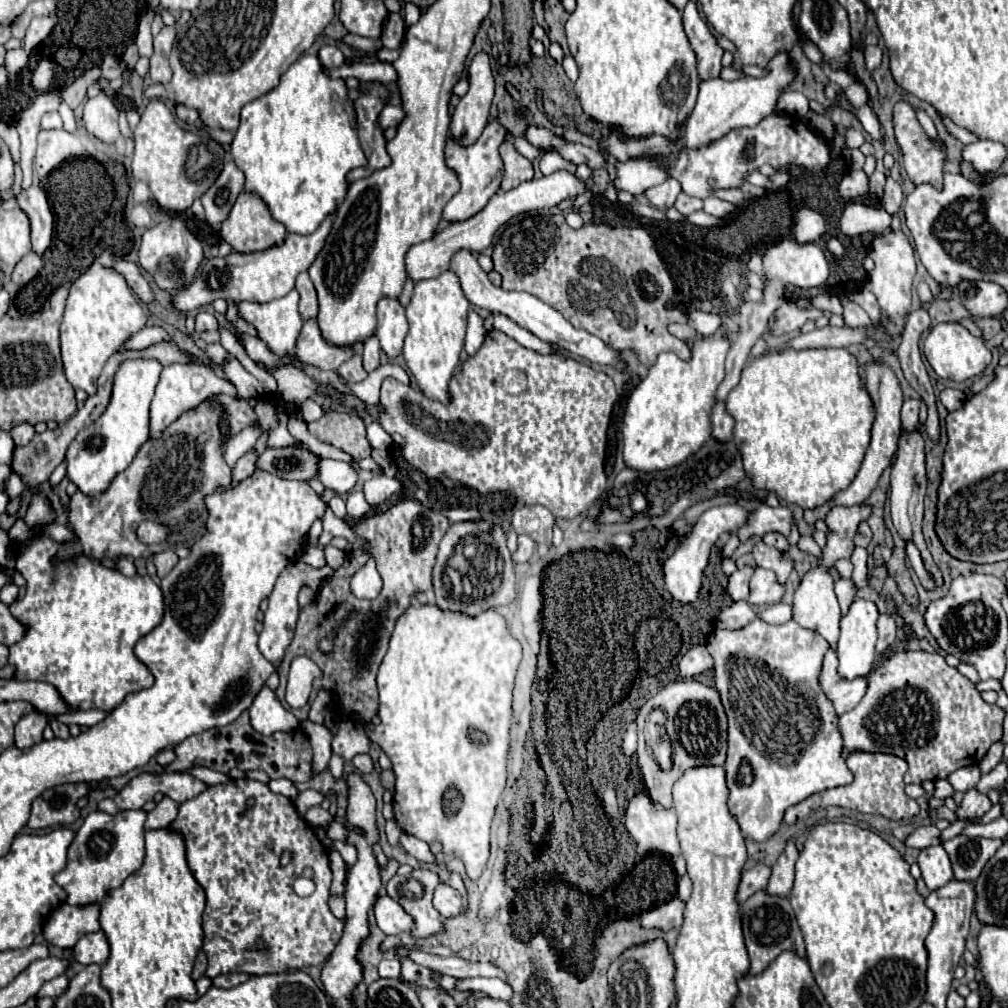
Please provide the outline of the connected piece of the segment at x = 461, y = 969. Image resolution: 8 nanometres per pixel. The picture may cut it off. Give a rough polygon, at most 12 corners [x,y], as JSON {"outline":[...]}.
{"outline":[[397,950],[413,962],[455,978],[501,978],[507,974],[491,962],[461,956],[435,956],[417,950]]}

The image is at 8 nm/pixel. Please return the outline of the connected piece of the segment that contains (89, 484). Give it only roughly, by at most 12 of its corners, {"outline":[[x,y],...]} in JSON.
{"outline":[[121,362],[107,410],[77,434],[67,478],[97,496],[149,438],[163,366]]}

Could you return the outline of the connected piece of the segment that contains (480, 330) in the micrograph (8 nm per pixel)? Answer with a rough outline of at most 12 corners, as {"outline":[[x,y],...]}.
{"outline":[[469,312],[465,352],[481,348],[487,330],[481,316]]}

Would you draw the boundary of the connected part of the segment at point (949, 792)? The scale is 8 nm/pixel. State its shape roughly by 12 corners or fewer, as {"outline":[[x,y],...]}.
{"outline":[[947,780],[935,782],[935,796],[953,798],[955,788]]}

